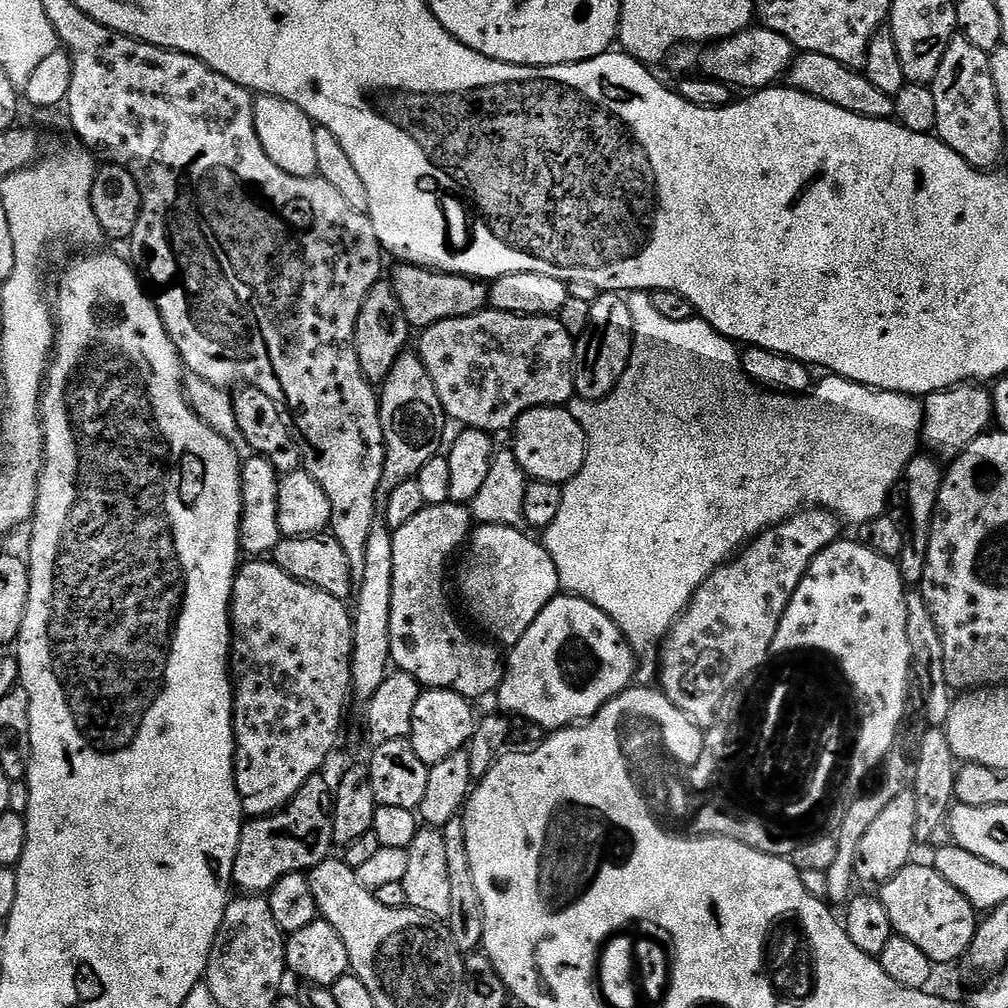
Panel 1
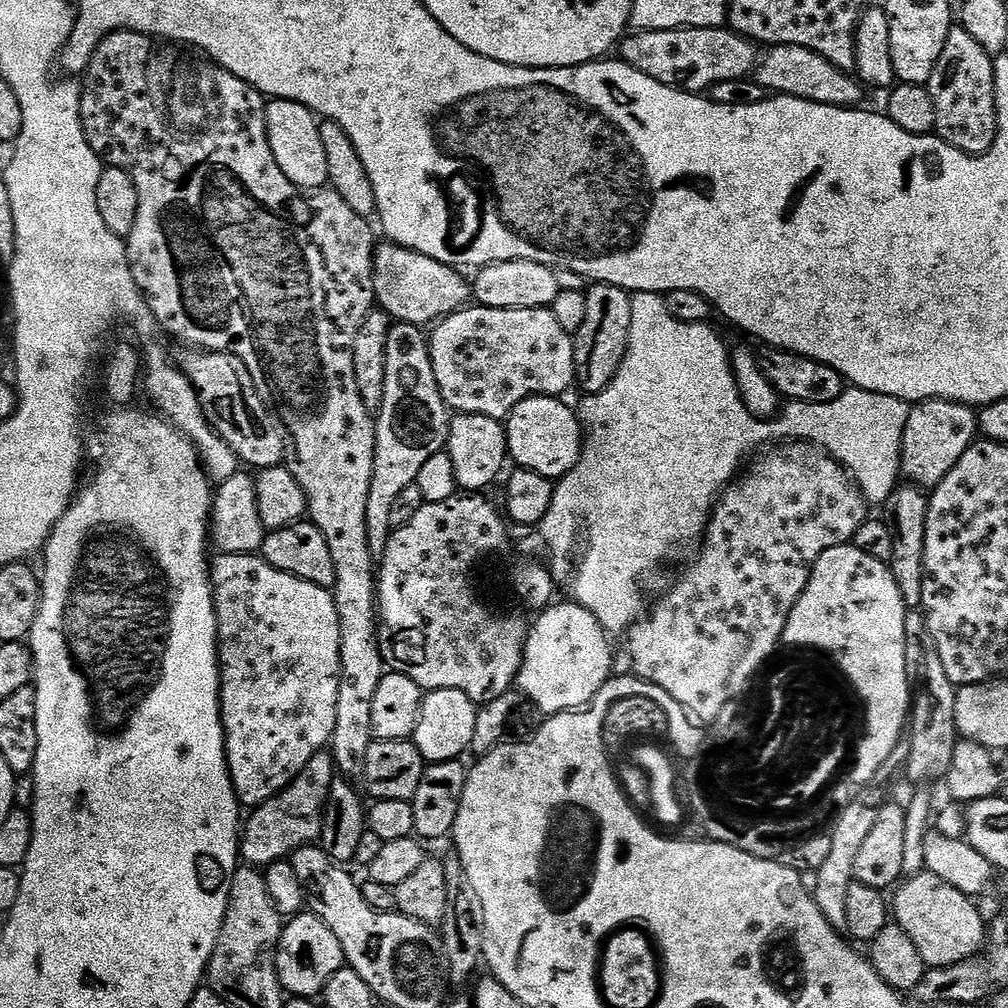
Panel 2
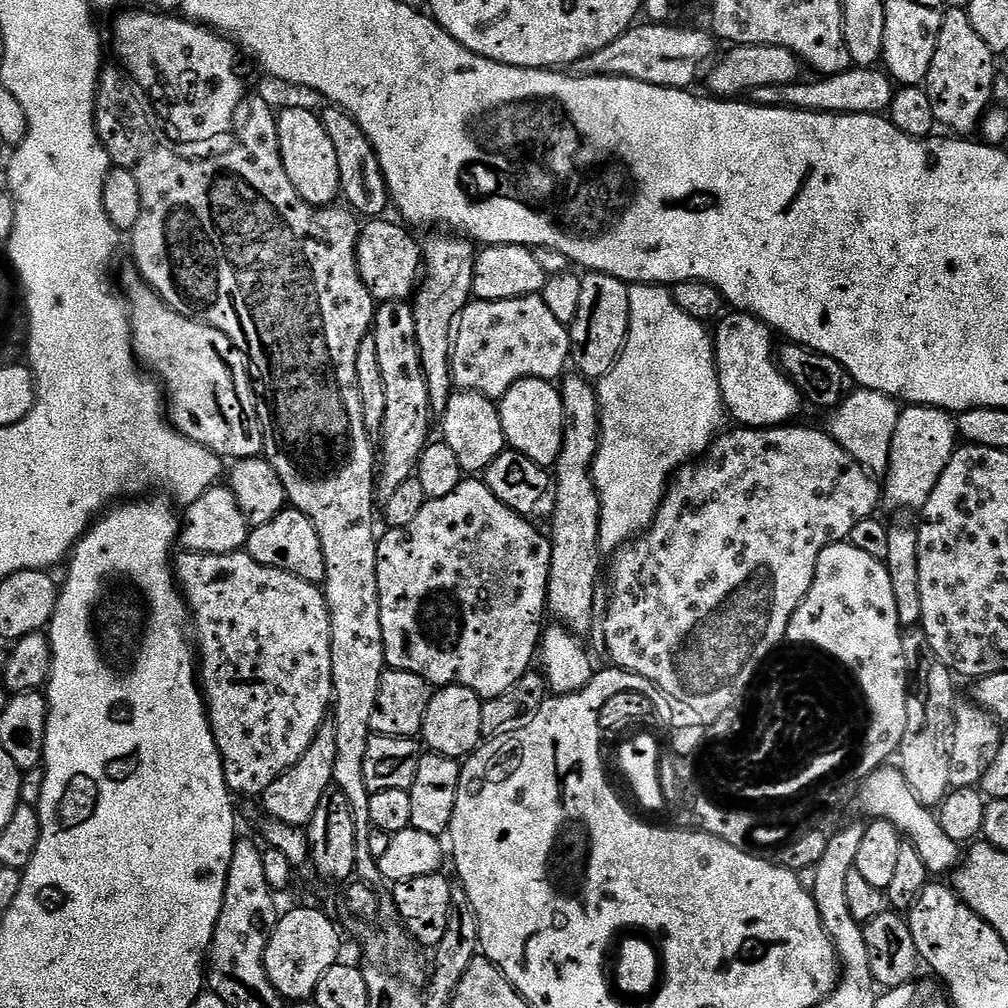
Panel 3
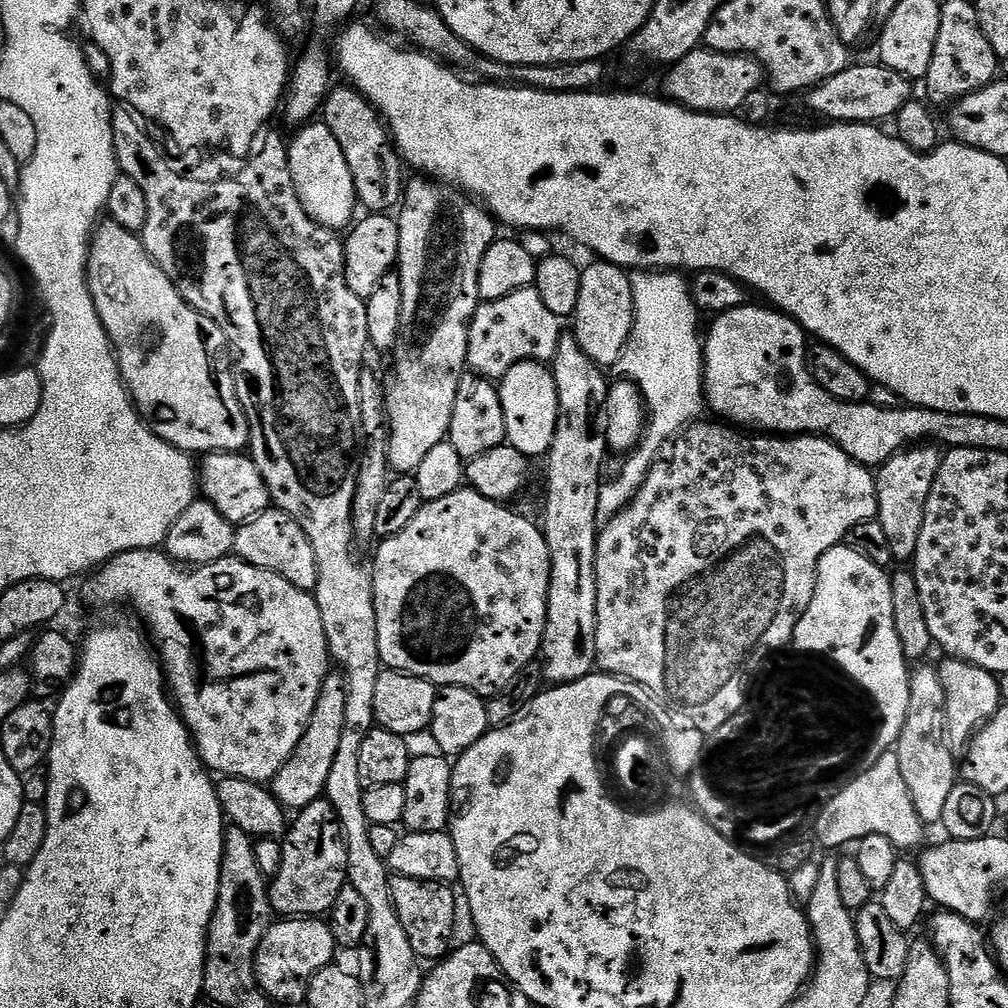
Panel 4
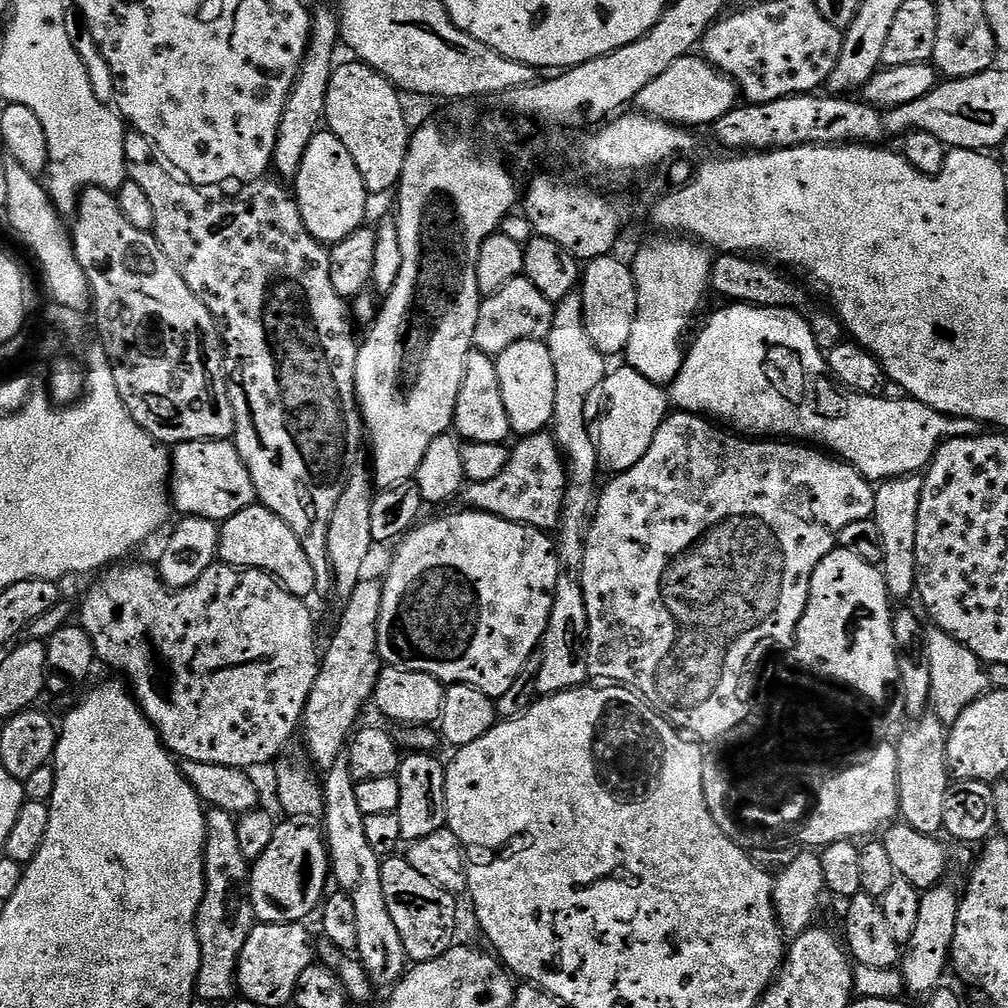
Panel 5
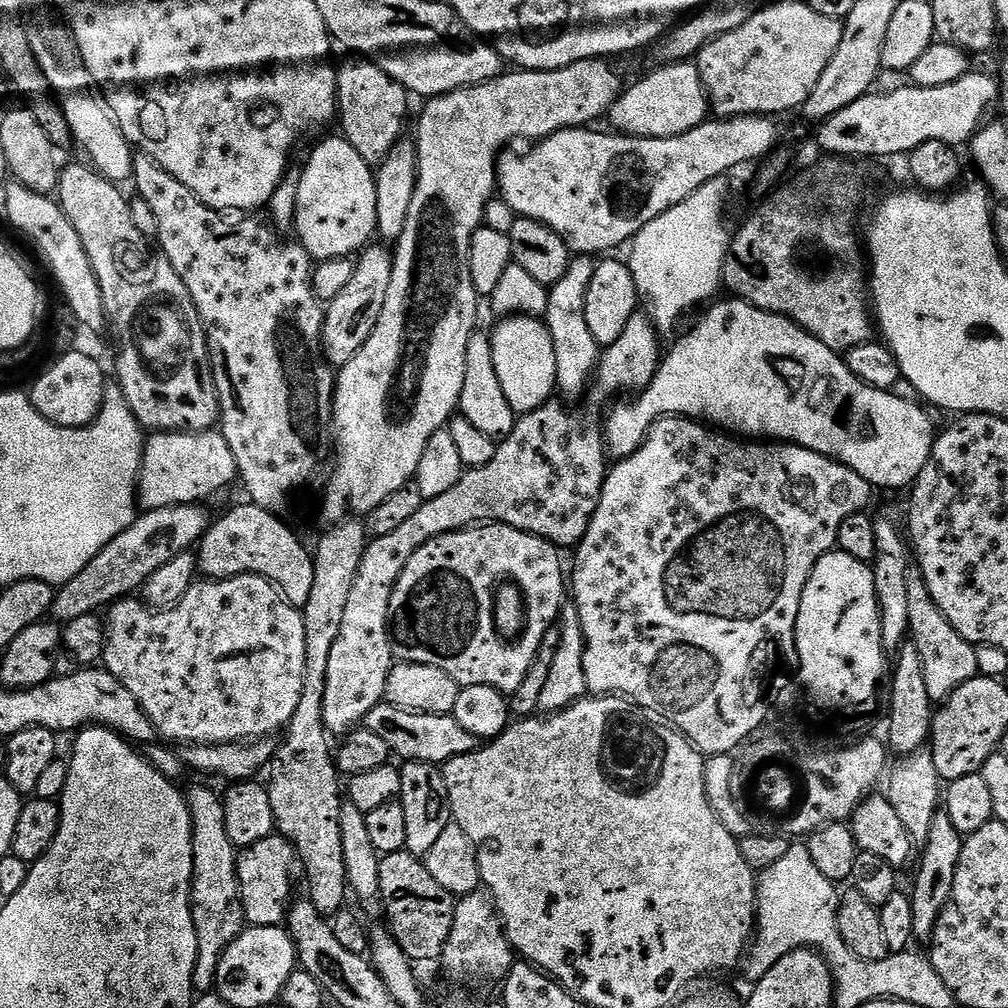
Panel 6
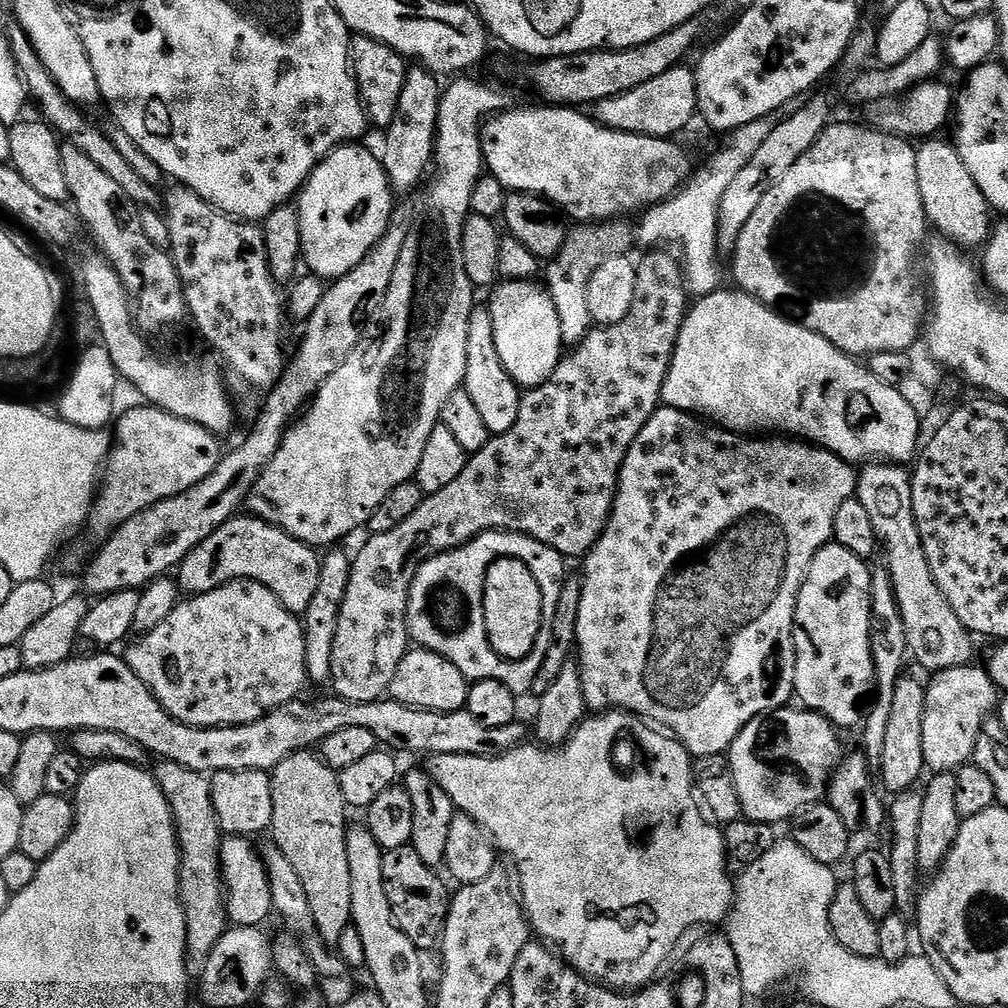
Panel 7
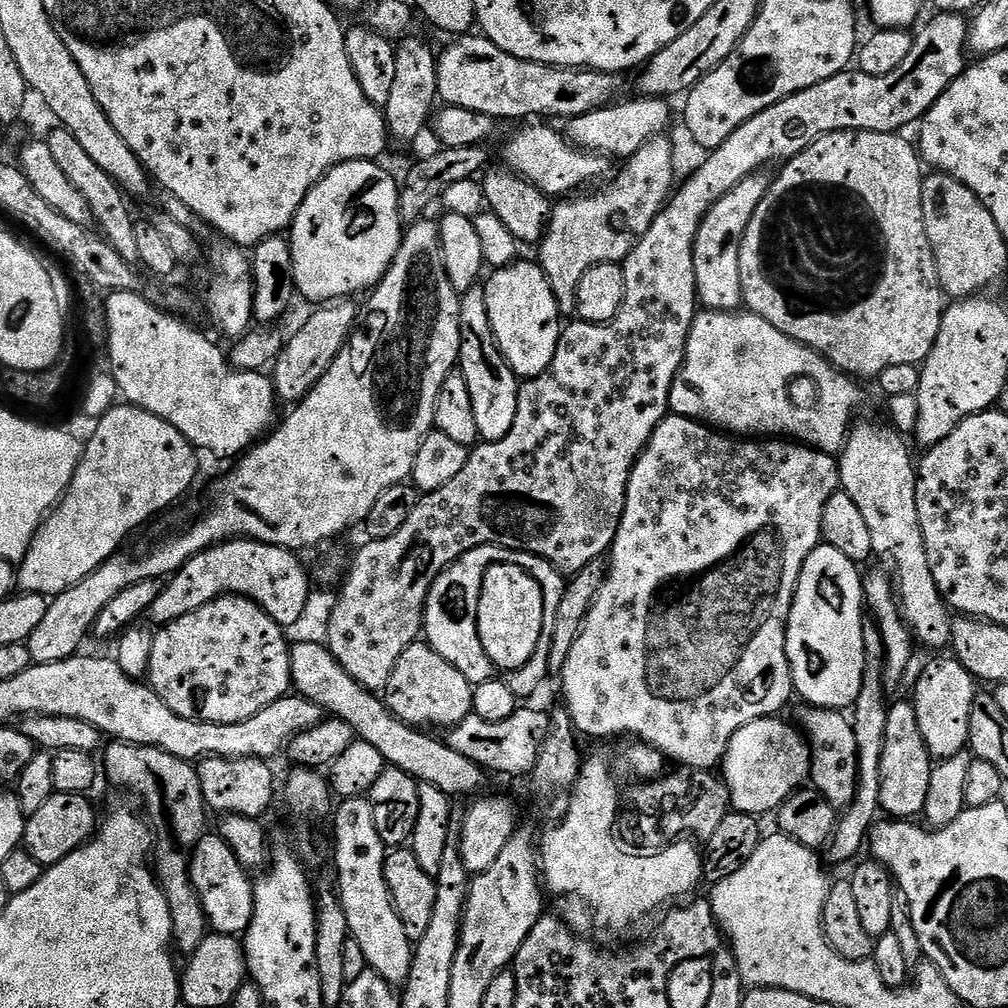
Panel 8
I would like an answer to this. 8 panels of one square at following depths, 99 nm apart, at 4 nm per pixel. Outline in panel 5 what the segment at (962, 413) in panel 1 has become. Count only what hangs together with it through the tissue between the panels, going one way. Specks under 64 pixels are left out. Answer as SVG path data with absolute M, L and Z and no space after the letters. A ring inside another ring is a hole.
M923 475L895 476L892 480L883 481L875 489L874 510L870 519L878 522L878 531L882 533L882 562L879 567L884 573L886 590L893 601L908 602L913 599L916 592L916 571L918 570L918 502L922 502L922 486L924 485Z

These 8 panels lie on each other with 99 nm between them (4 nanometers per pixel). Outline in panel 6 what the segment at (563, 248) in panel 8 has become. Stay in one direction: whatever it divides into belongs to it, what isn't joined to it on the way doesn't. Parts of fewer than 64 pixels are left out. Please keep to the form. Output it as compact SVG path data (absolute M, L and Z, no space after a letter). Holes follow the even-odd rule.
M577 255L569 259L566 274L548 288L548 311L546 323L554 342L556 363L556 387L565 401L572 400L589 391L600 362L601 345L597 344L590 326L586 326L586 294L590 290L590 278L594 278L597 261L591 256Z

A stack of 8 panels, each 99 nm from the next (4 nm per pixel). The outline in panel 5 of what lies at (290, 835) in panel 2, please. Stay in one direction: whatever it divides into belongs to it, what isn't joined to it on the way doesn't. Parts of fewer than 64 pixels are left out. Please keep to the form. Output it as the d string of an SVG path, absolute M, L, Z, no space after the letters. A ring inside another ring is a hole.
M365 578L360 585L353 590L343 601L344 613L340 616L340 625L328 644L328 652L323 653L320 661L320 673L314 682L314 690L310 690L310 698L304 707L304 719L302 721L302 736L308 743L307 759L317 769L327 770L338 762L338 758L345 755L346 749L357 731L356 719L364 707L369 707L376 691L376 683L380 677L382 661L378 650L378 614L382 610L382 584L379 579Z

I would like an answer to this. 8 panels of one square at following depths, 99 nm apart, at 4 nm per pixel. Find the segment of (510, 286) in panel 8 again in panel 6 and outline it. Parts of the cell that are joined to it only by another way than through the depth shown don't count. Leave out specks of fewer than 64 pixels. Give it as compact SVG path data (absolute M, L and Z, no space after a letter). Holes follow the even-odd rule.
M509 316L499 323L496 329L491 329L490 339L494 370L498 370L502 394L506 394L506 402L510 402L517 414L538 410L549 403L557 391L554 342L550 338L548 325L534 316Z

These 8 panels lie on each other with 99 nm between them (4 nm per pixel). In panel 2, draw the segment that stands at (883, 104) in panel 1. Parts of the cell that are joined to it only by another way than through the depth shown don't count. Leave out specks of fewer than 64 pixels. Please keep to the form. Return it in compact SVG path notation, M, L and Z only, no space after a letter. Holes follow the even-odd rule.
M777 44L769 47L768 52L759 57L754 79L765 93L793 96L819 104L829 104L839 108L859 109L864 100L865 85L853 73L844 72L834 62L806 46Z

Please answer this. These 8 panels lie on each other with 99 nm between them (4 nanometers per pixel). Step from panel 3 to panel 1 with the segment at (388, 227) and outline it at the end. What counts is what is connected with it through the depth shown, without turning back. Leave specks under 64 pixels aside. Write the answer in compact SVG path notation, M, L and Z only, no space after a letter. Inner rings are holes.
M403 262L395 266L397 268L390 275L390 283L394 294L398 294L398 302L402 302L402 310L413 329L423 330L443 320L462 318L475 312L483 312L489 307L489 285L474 276L437 272L431 268Z

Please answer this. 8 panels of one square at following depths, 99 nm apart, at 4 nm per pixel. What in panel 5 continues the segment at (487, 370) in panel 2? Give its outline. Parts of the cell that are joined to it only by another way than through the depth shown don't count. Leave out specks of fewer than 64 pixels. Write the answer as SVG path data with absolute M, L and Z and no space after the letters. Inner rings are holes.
M520 275L518 278L506 282L506 286L502 286L502 290L481 299L478 326L474 326L472 346L475 351L495 358L502 354L502 350L514 346L514 342L547 341L553 322L553 301L548 300L546 294L541 294L538 286L534 286L534 282L530 282L526 277Z

